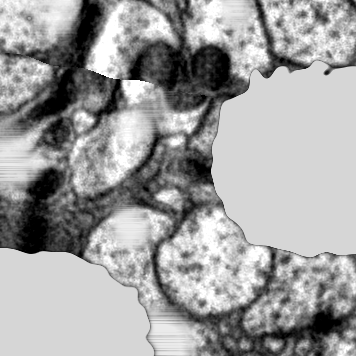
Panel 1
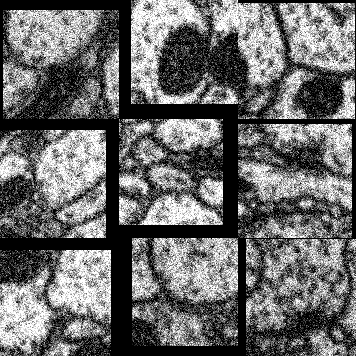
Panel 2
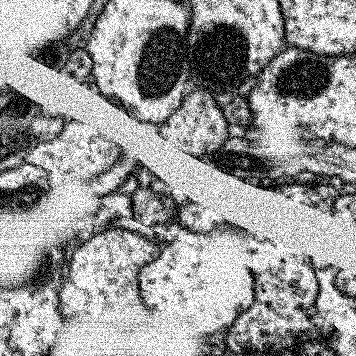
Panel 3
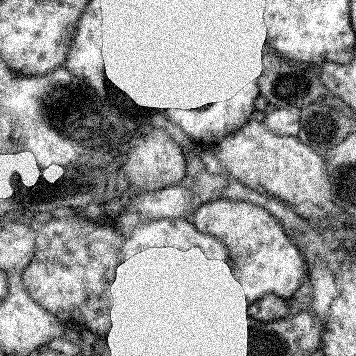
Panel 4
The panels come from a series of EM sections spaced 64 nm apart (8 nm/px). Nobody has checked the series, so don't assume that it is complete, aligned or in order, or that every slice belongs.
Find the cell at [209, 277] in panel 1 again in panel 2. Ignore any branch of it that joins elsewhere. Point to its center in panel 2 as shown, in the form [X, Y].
[210, 253]

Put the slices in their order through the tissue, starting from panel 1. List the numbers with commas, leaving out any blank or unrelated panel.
1, 2, 3, 4

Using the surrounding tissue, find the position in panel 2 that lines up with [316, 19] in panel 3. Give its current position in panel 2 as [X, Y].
[322, 36]

